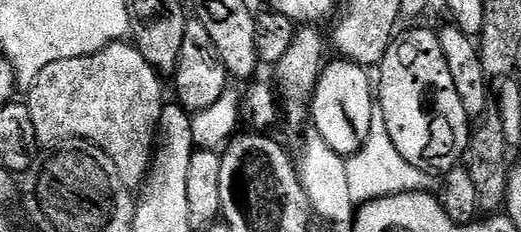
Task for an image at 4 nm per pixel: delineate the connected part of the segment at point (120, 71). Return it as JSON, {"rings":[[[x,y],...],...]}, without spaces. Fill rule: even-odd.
{"rings":[[[131,42],[107,44],[105,48],[89,56],[66,58],[62,62],[46,66],[46,70],[42,70],[42,74],[38,74],[38,78],[30,86],[29,92],[32,93],[26,101],[37,141],[41,145],[68,141],[94,144],[108,157],[108,163],[119,176],[121,185],[125,189],[139,189],[152,166],[160,115],[166,103],[164,88],[158,79],[156,70],[150,66],[150,62],[146,62],[146,58],[142,58],[140,51]]]}

